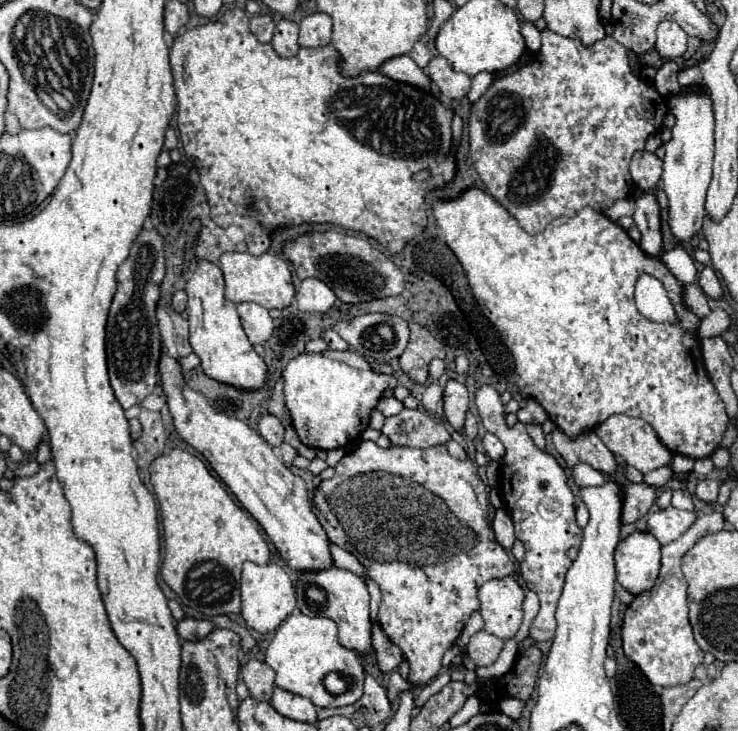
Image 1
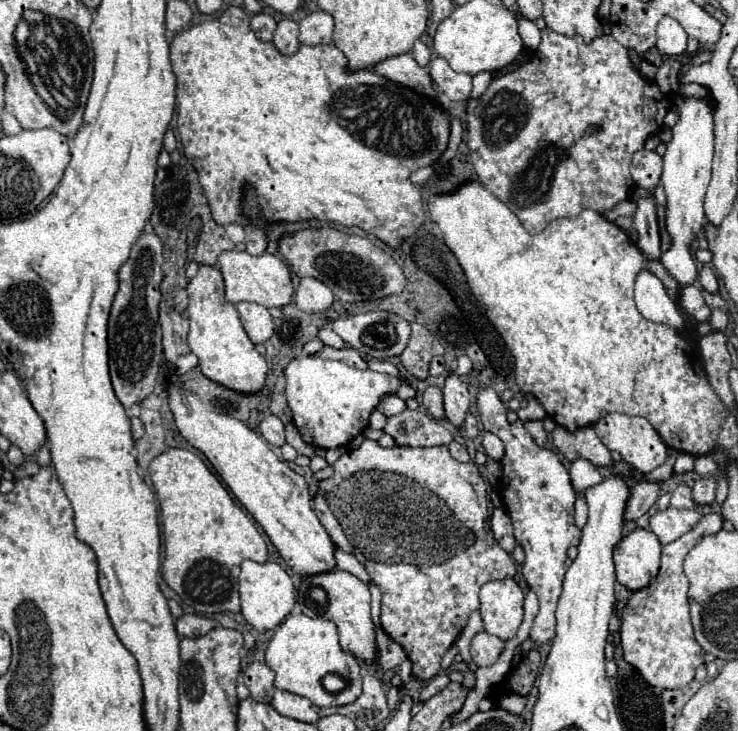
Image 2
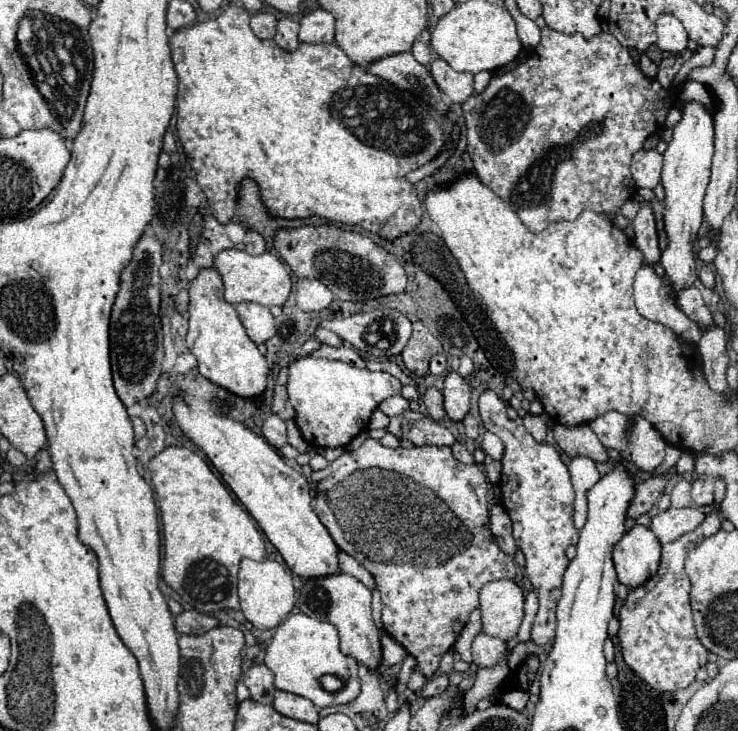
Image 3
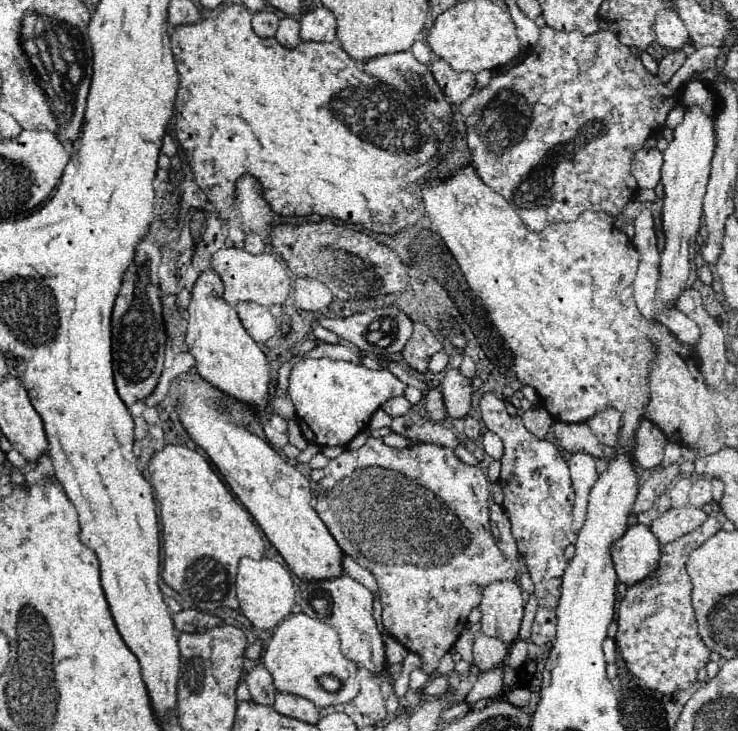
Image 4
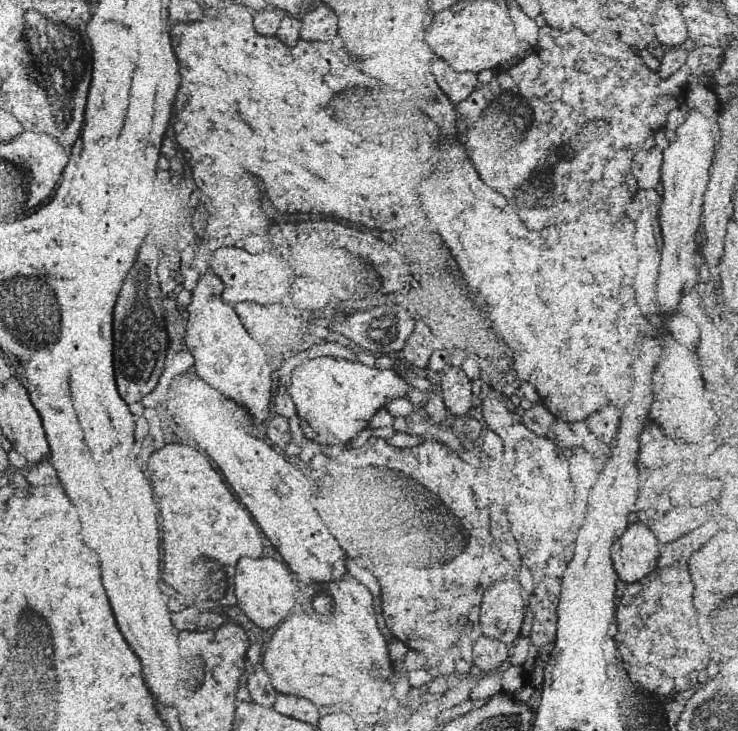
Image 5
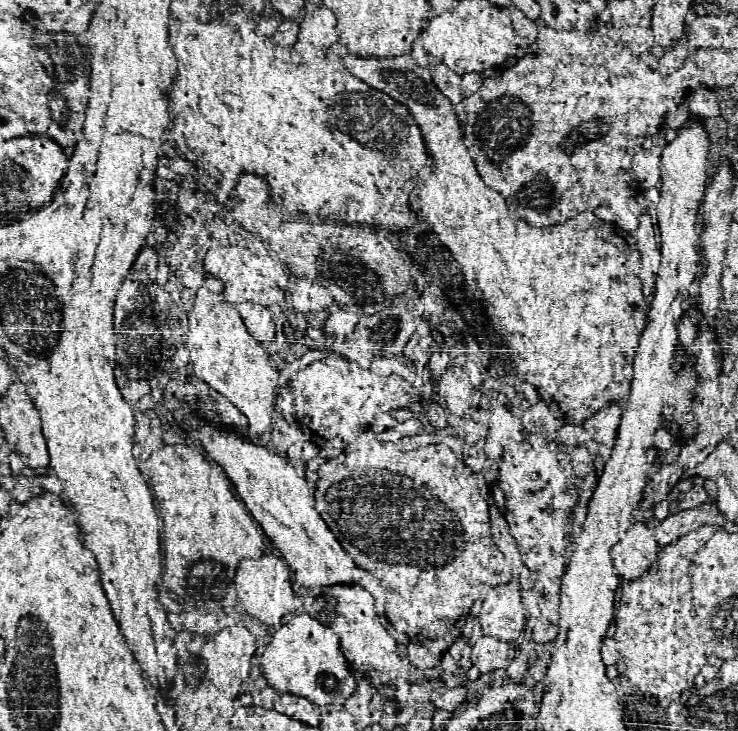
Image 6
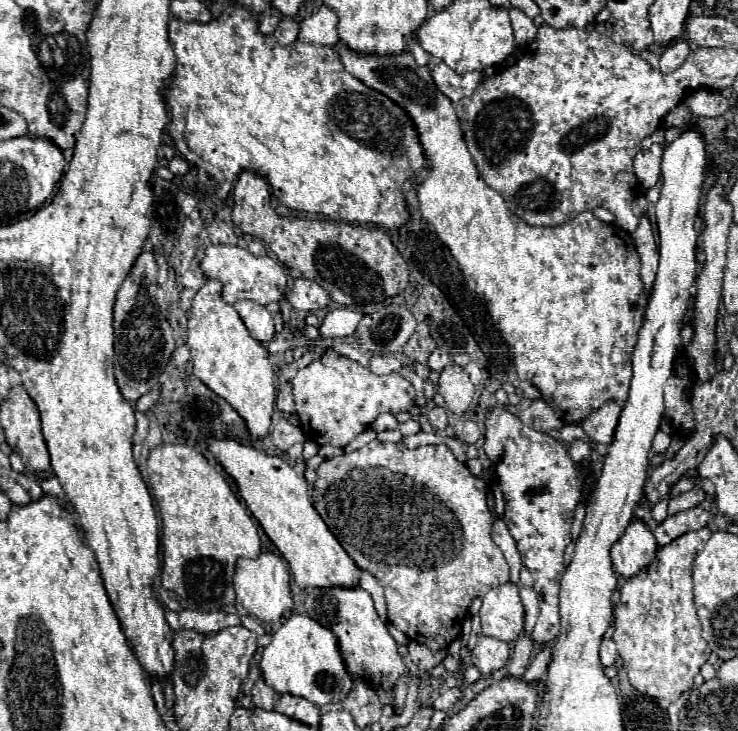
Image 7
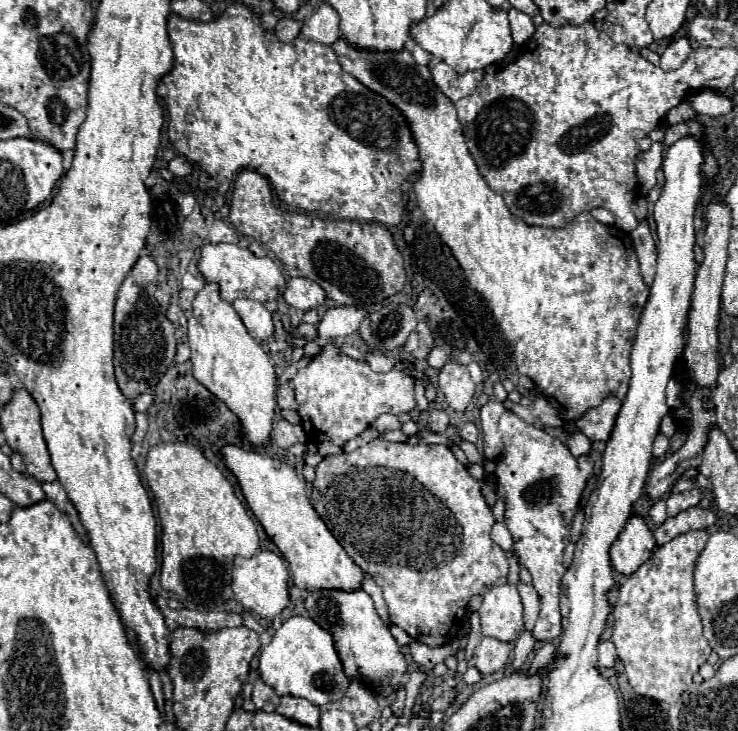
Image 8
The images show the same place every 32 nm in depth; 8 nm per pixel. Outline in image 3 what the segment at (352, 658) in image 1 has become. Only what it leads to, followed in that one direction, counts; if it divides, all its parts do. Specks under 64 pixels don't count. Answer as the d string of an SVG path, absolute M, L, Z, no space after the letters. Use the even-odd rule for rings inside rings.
M292 612L280 622L266 648L266 666L274 672L276 688L310 698L318 708L332 704L348 704L360 694L358 662L340 650L336 628L326 620L310 618L302 612ZM324 674L340 676L346 688L338 692L326 692L320 684L320 678Z

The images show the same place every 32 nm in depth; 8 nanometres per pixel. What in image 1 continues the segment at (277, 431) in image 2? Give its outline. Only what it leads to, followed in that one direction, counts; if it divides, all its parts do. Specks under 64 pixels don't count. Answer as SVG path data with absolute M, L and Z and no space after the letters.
M266 414L260 418L258 422L258 432L262 434L262 438L270 444L270 446L280 446L284 440L284 426L280 424L280 420L272 414Z

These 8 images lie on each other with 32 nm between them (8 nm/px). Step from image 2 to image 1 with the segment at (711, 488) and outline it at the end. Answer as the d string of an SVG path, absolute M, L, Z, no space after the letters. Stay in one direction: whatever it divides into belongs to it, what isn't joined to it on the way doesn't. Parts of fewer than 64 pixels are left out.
M704 478L696 484L696 498L702 500L702 502L716 502L716 496L718 496L718 486L720 482L718 480L712 480L712 478Z

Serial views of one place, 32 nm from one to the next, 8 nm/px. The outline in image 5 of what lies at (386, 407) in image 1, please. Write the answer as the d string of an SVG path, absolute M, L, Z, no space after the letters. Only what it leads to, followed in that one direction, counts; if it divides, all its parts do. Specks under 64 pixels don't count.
M396 400L388 406L388 412L392 418L408 418L412 414L412 404L408 400Z

